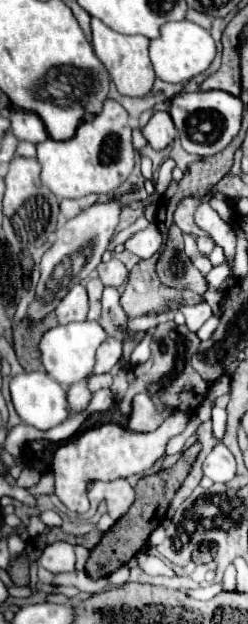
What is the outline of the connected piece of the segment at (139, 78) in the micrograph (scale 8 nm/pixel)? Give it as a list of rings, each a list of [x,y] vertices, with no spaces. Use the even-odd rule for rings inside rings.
[[[91,19],[91,31],[93,31],[93,39],[91,39],[93,51],[101,59],[101,63],[107,67],[117,91],[129,97],[145,97],[147,93],[151,93],[155,83],[155,71],[149,61],[149,39],[141,35],[121,35],[109,29],[99,19]]]

